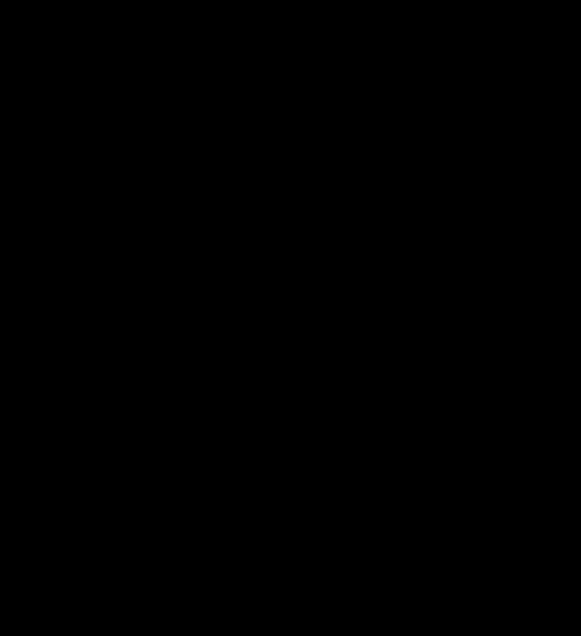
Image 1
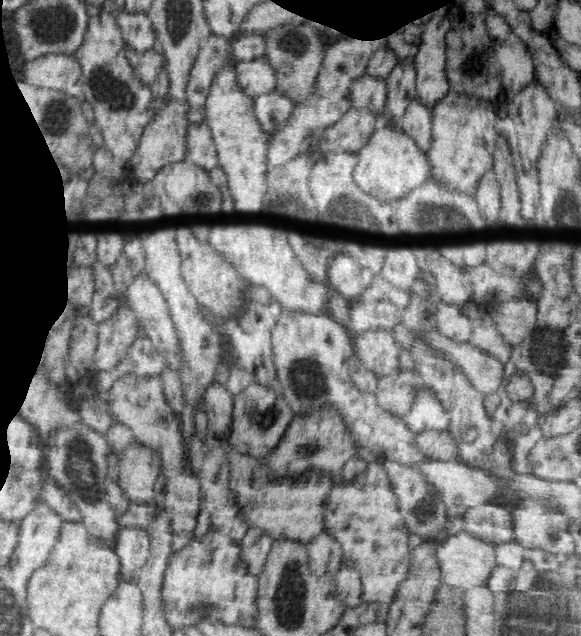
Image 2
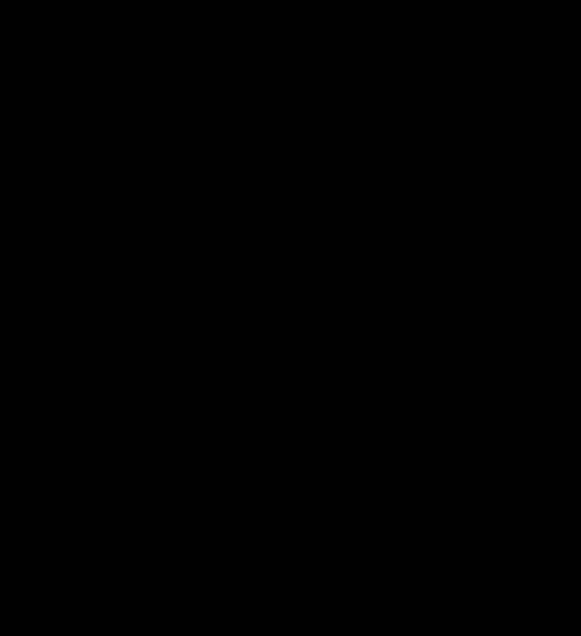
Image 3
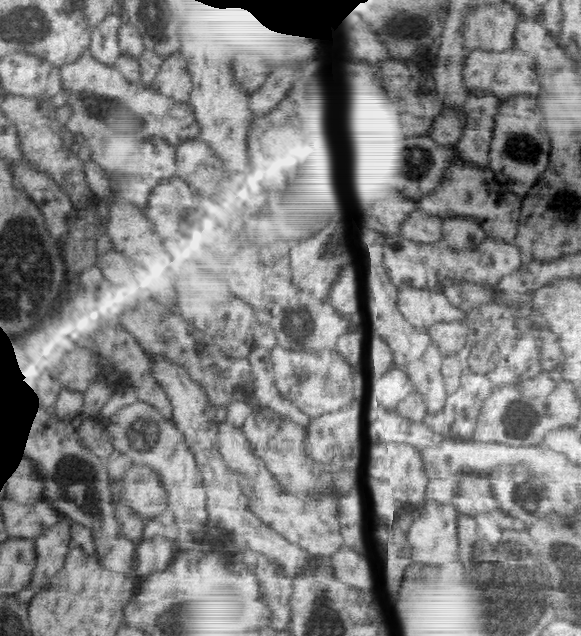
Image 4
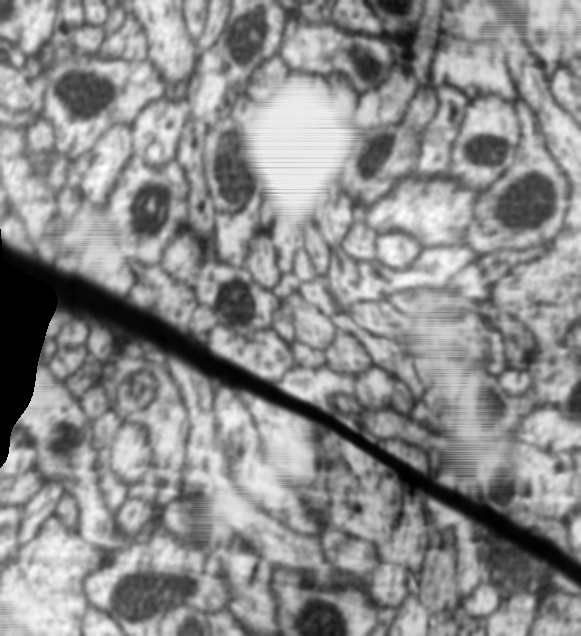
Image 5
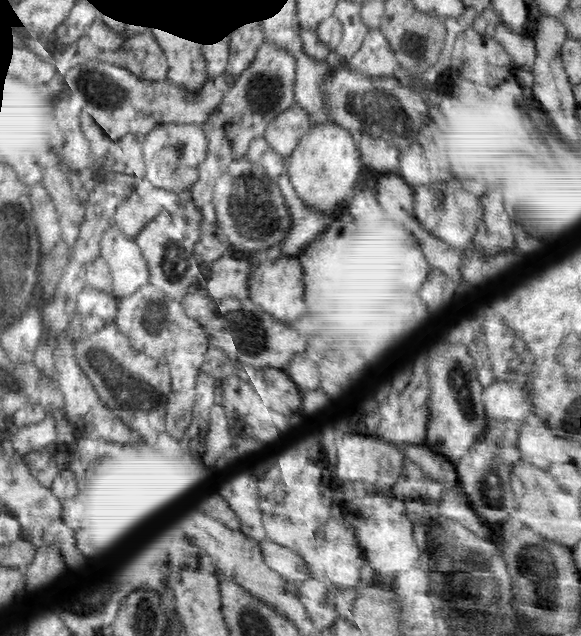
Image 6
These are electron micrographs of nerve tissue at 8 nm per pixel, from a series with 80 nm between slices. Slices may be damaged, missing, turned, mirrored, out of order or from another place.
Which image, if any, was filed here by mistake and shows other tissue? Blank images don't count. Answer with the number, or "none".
none

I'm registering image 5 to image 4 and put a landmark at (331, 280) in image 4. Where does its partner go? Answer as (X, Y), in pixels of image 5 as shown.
(256, 257)

